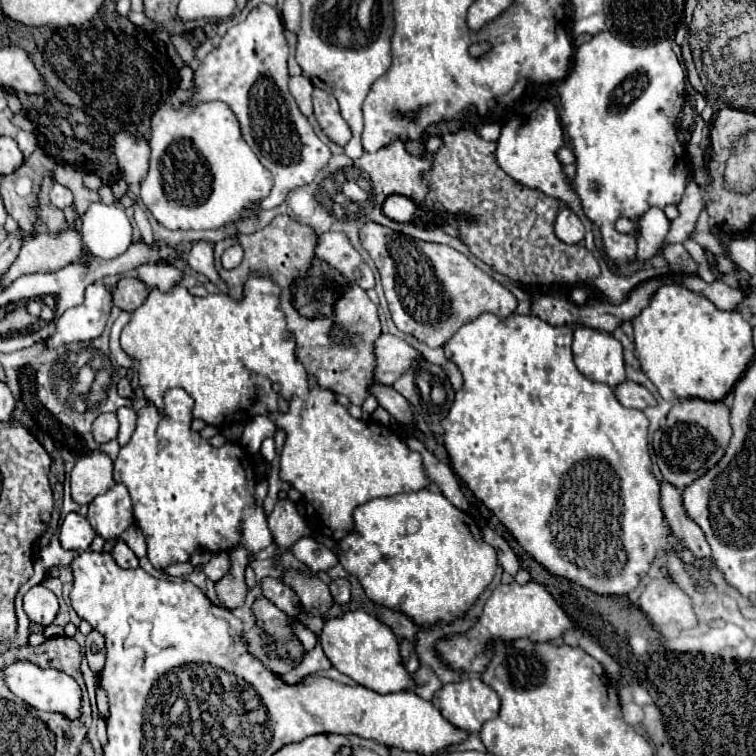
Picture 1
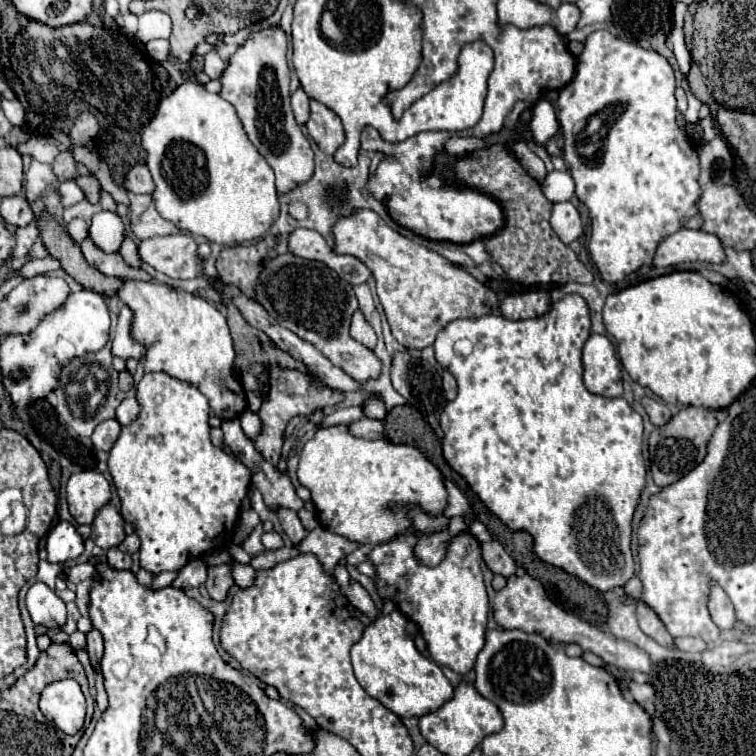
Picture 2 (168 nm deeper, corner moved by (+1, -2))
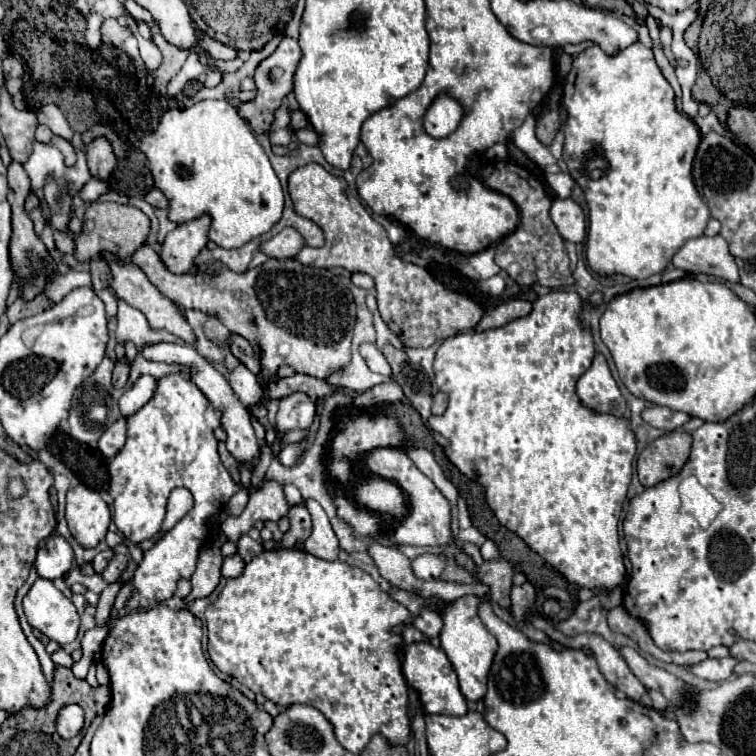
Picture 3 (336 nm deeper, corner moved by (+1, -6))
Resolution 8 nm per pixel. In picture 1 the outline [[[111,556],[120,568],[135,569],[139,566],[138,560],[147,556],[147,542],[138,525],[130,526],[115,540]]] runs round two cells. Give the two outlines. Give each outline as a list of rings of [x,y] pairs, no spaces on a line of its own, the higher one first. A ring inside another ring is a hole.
[[[138,525],[130,526],[120,535],[119,539],[122,539],[127,544],[138,559],[147,556],[147,542]]]
[[[122,539],[115,540],[115,546],[111,551],[111,556],[120,568],[135,569],[138,565],[138,557],[128,548]]]

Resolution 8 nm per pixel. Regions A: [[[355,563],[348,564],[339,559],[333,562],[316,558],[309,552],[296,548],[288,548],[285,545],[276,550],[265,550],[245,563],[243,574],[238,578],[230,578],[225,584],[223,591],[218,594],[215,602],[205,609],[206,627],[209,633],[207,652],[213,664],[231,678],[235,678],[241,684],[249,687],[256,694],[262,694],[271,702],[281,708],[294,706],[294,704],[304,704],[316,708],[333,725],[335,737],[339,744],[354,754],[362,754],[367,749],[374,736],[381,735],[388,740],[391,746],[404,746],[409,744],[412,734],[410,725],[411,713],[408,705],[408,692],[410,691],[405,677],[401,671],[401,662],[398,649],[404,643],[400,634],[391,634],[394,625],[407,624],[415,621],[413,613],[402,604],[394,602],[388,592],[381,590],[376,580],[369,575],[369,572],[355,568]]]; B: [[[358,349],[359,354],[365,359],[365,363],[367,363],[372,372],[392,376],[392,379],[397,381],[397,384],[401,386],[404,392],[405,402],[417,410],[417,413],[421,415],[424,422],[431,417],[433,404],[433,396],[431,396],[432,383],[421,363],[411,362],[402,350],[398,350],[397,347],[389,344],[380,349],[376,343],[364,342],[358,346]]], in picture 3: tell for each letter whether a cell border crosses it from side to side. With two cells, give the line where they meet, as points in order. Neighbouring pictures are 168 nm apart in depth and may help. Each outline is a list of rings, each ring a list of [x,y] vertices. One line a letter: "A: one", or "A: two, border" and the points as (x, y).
A: one
B: two, border (381, 349), (380, 352), (389, 364), (392, 375)

